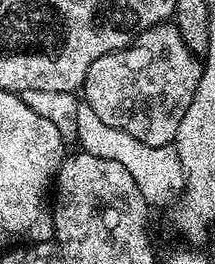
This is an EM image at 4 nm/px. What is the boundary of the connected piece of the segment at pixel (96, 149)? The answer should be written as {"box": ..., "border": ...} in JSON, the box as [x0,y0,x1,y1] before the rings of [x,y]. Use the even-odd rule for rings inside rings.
{"box":[75,104,184,204],"border":[[[81,104],[78,108],[78,130],[75,141],[79,149],[85,154],[102,156],[106,160],[114,160],[134,176],[134,184],[138,184],[138,192],[149,204],[156,202],[173,201],[172,194],[179,195],[184,188],[184,173],[180,157],[175,145],[151,146],[142,144],[142,140],[134,140],[130,132],[122,132],[118,128],[110,128],[87,104]]]}

